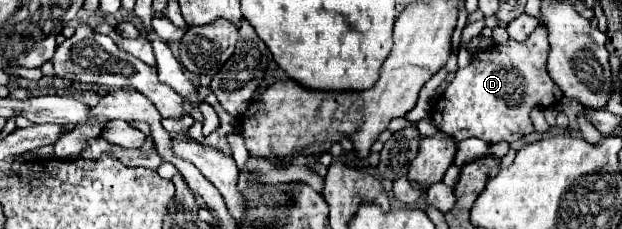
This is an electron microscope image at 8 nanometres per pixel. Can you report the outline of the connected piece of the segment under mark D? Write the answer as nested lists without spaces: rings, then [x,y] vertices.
[[[538,25],[526,41],[506,41],[494,45],[488,51],[478,51],[472,63],[458,69],[452,83],[446,87],[442,97],[432,107],[432,123],[452,135],[456,141],[464,141],[470,135],[478,135],[486,143],[516,141],[526,133],[534,131],[530,121],[532,107],[550,107],[562,99],[560,87],[550,79],[546,71],[548,59],[548,37],[546,27]]]

